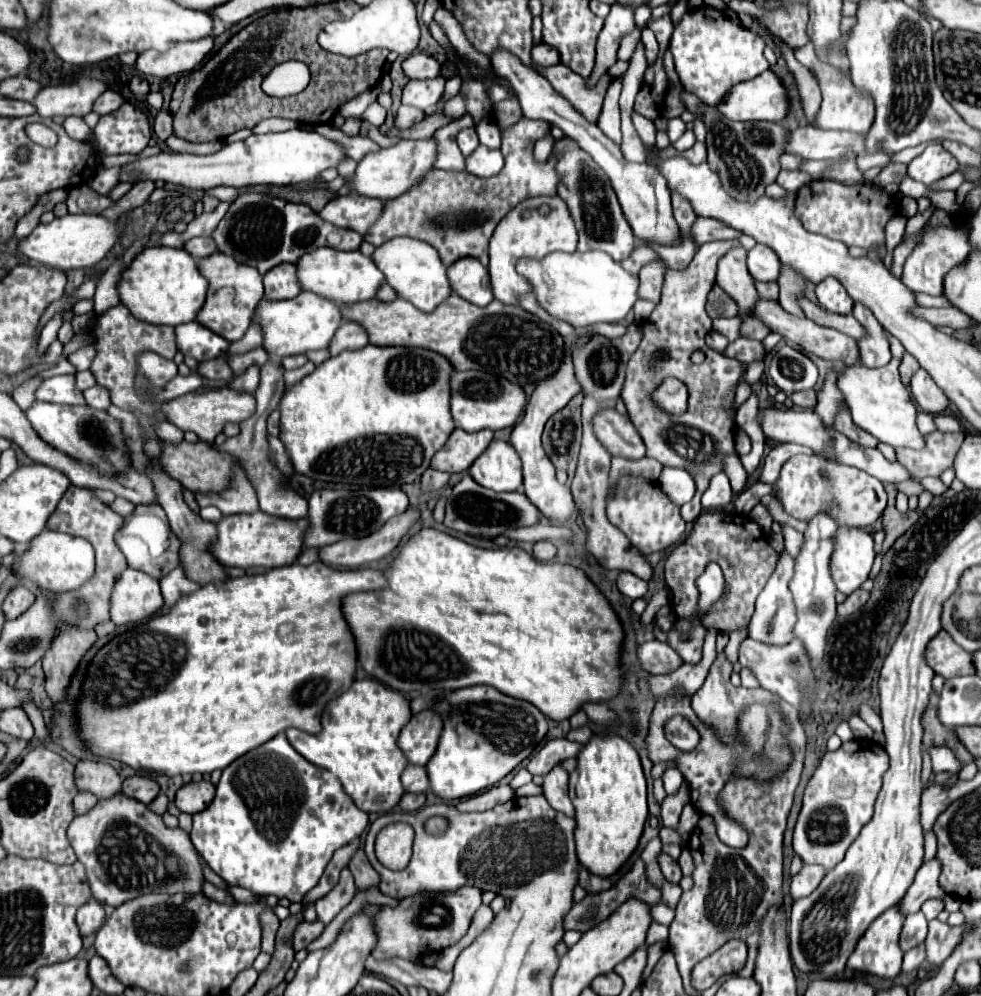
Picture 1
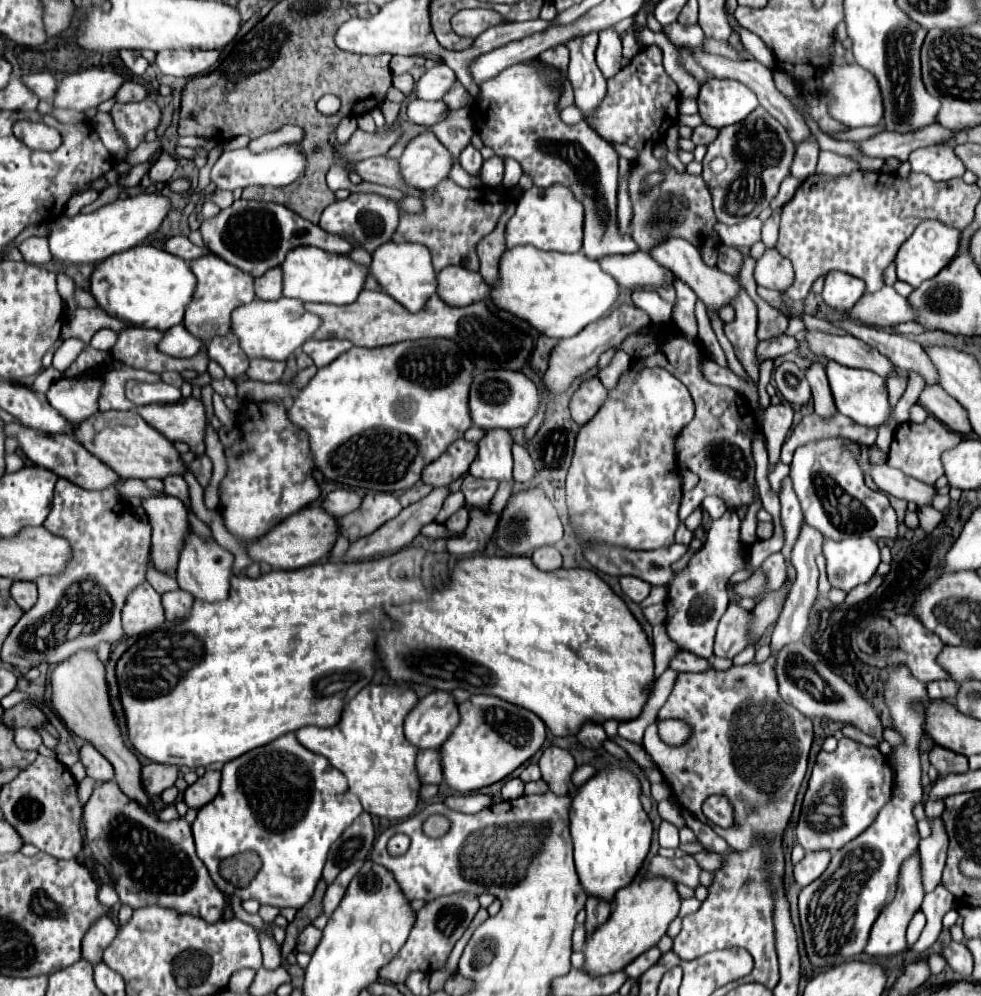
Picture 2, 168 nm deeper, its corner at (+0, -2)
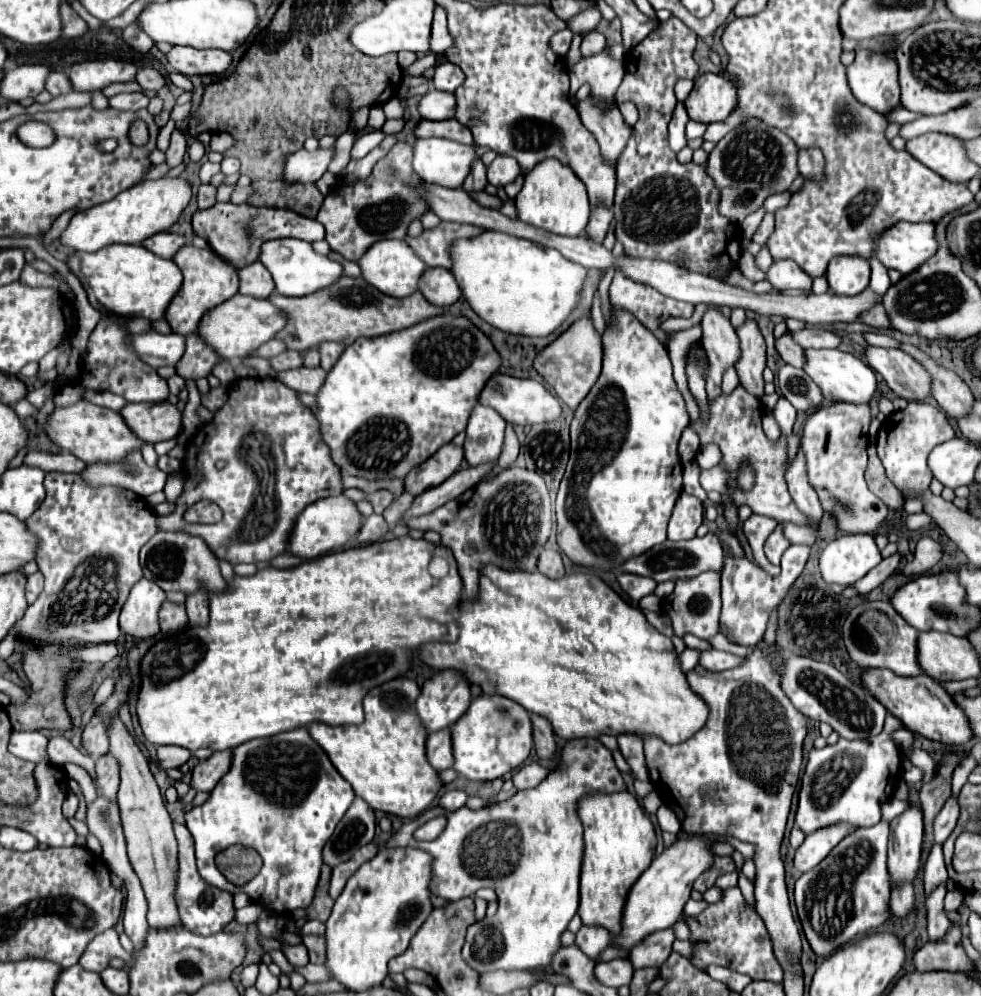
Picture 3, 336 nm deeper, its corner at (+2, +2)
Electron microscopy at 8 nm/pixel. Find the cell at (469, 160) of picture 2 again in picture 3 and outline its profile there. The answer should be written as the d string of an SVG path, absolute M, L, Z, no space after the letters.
M476 159L476 161L472 163L470 175L468 175L466 181L464 181L464 189L466 189L466 191L482 191L486 183L488 183L488 181L486 181L486 165L482 163L482 159Z

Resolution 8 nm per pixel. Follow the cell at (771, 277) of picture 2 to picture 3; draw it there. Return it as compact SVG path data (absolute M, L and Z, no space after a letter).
M778 259L770 265L766 271L766 279L772 283L778 291L790 291L790 289L810 289L812 279L790 259Z

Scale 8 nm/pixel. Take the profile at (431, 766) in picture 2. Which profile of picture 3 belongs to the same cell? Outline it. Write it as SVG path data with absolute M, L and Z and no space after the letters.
M442 729L436 733L428 733L426 739L426 759L436 771L444 771L452 767L452 743L450 729Z

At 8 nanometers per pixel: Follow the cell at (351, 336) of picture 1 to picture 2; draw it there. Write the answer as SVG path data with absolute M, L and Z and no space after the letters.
M310 339L308 343L302 345L302 351L308 353L314 359L314 365L320 369L330 365L336 357L346 353L350 347L352 343L348 343L346 339L322 339L322 341Z

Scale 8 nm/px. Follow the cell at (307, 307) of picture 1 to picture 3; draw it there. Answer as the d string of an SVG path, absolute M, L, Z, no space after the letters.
M238 293L226 303L222 303L220 307L214 307L204 315L198 335L206 339L206 343L212 345L224 359L236 361L250 355L270 339L274 339L278 331L286 327L286 323L288 323L288 315L282 313L282 309L274 307L274 303L270 303L268 299L256 299L256 297Z

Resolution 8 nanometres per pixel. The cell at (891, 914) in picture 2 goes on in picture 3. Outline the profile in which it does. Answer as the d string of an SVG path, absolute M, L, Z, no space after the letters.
M910 807L890 821L890 847L888 847L888 873L890 883L914 883L920 871L924 821L922 811Z

